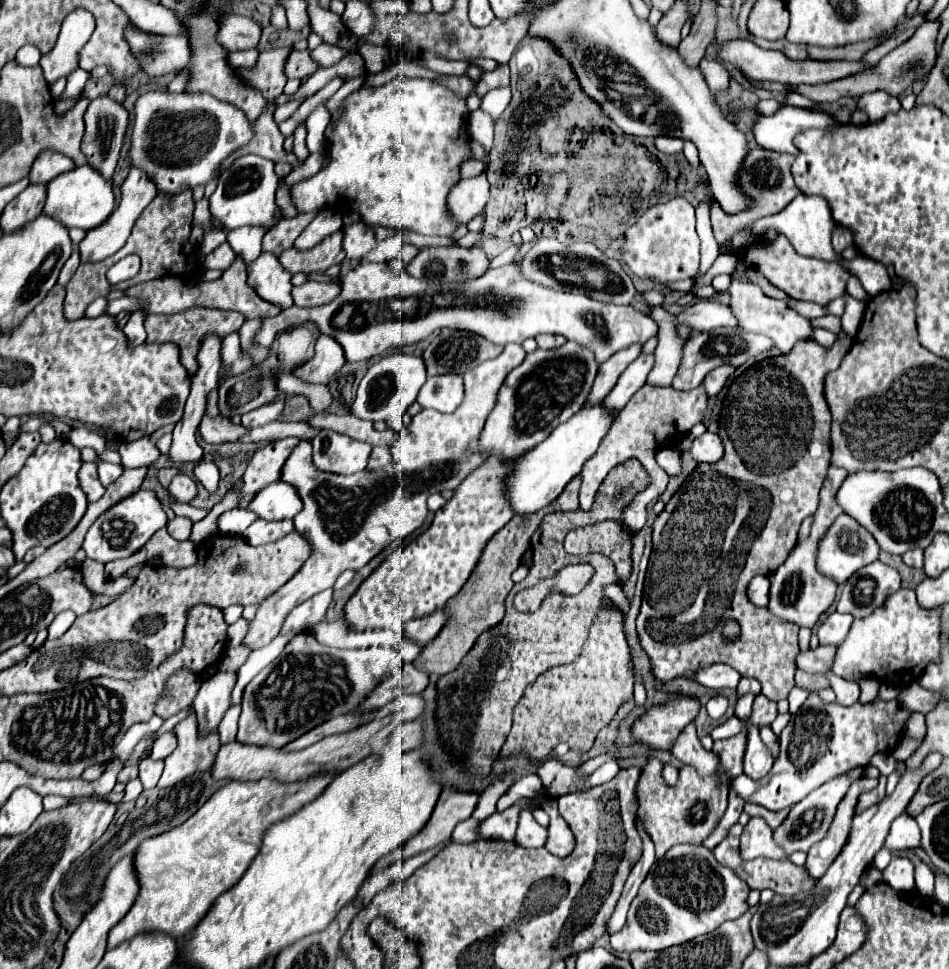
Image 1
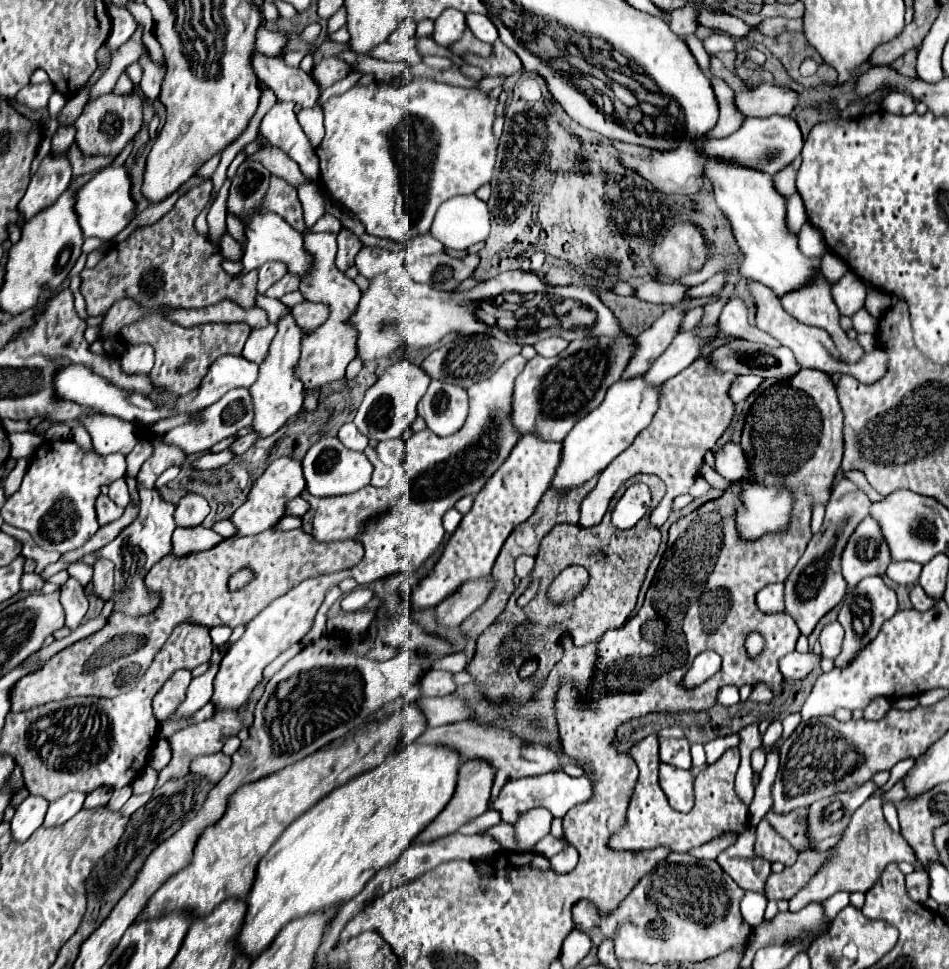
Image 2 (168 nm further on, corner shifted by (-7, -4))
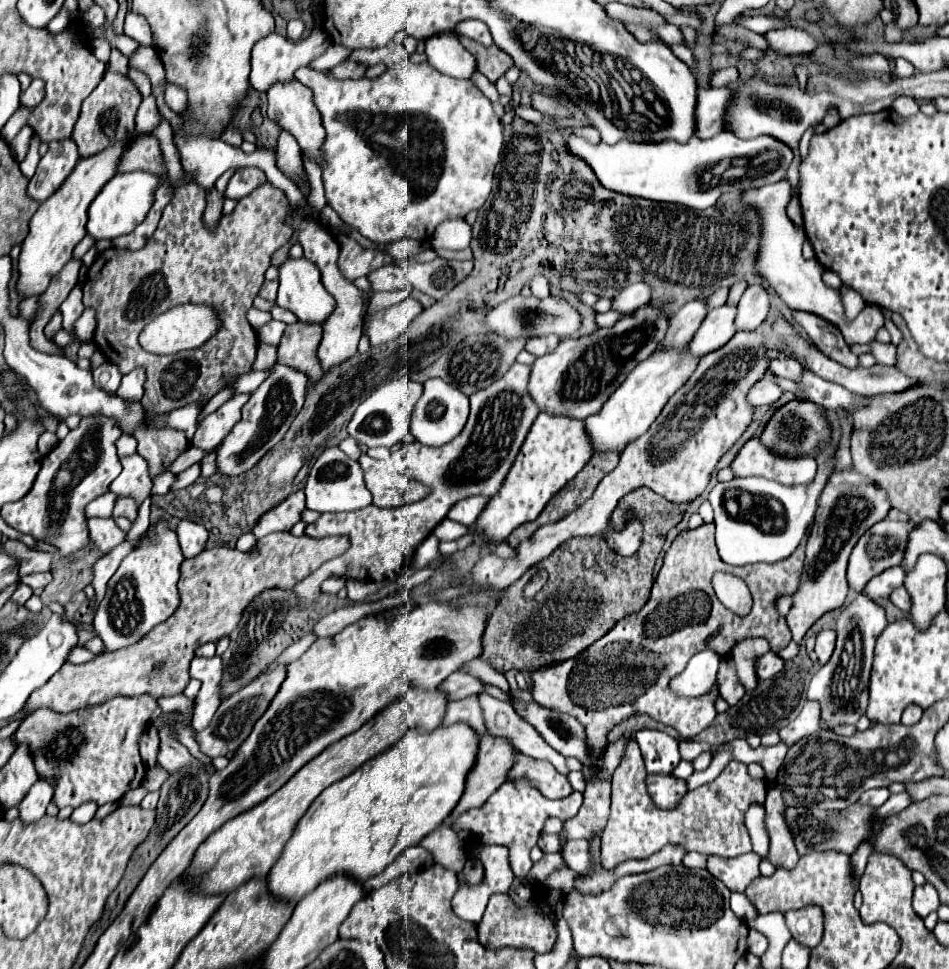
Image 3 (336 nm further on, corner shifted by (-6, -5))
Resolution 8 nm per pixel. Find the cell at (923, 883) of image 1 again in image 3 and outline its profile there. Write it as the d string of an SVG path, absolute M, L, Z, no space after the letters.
M807 905L785 913L785 923L793 939L805 947L815 947L823 935L823 911L819 905Z

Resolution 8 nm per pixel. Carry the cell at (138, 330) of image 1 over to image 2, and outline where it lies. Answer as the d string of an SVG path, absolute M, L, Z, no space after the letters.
M148 344L128 346L122 354L120 366L126 374L148 374L154 366L154 350Z

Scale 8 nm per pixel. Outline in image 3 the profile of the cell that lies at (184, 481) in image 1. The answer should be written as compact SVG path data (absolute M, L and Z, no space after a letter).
M183 519L183 521L179 521L175 533L177 533L179 545L181 545L181 551L183 551L185 557L193 557L193 555L201 553L201 549L205 549L207 529L205 529L203 523Z

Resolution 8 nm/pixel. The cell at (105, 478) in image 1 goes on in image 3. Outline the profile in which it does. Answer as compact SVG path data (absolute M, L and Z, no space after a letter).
M119 497L117 501L115 501L115 509L113 509L113 517L129 517L131 521L135 521L135 517L137 517L137 505L135 505L135 501L133 499L129 499L129 497Z

